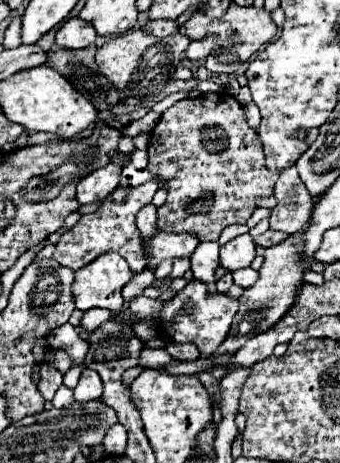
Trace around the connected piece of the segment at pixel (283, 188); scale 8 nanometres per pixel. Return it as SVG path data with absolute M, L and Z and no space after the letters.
M295 168L283 170L276 181L274 197L278 199L278 205L270 215L270 229L286 231L290 235L304 227L312 211L312 197L308 197L308 189L304 189L304 183L298 179L298 174L293 174L292 169Z

